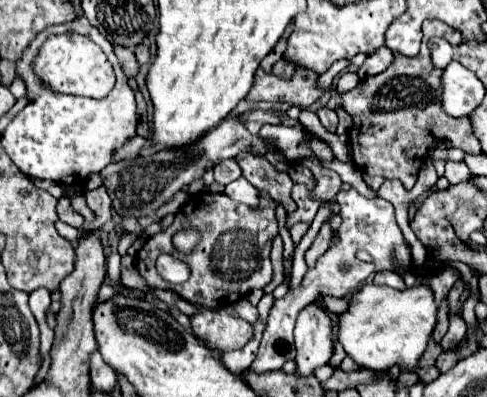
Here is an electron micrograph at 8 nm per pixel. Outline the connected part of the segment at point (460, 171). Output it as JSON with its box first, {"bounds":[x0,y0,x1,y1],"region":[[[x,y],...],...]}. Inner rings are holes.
{"bounds":[445,162,471,184],"region":[[[447,162],[445,166],[445,178],[451,182],[451,184],[459,184],[459,182],[469,182],[471,178],[471,170],[467,168],[465,162]]]}

